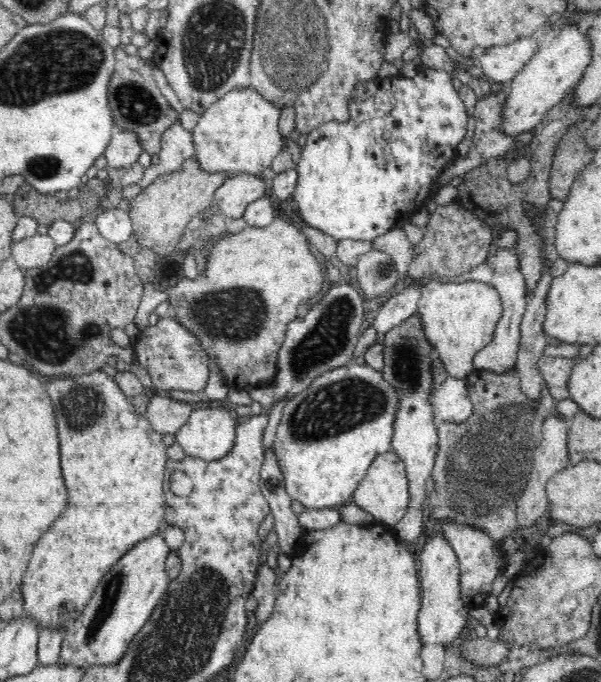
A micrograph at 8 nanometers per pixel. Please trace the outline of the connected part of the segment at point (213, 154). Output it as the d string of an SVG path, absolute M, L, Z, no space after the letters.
M250 86L230 90L213 102L200 116L191 130L194 154L200 168L208 173L259 175L271 166L272 159L285 147L294 146L292 140L282 140L278 128L279 106L262 98Z

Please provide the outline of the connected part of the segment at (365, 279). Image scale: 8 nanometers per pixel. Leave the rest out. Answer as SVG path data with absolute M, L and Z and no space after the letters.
M374 248L358 258L356 270L359 288L368 299L393 294L402 279L389 254Z

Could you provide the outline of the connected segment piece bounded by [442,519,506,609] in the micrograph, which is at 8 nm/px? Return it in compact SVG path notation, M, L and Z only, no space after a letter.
M444 519L442 529L445 539L451 544L458 559L462 602L470 609L482 606L491 592L494 578L498 574L503 574L506 566L506 558L498 553L500 542L493 540L486 532L475 526L459 524L452 519Z

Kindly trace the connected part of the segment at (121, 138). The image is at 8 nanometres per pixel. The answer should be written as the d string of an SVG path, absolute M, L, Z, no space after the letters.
M115 130L103 155L107 167L122 168L137 162L139 154L144 151L136 134L128 131Z

